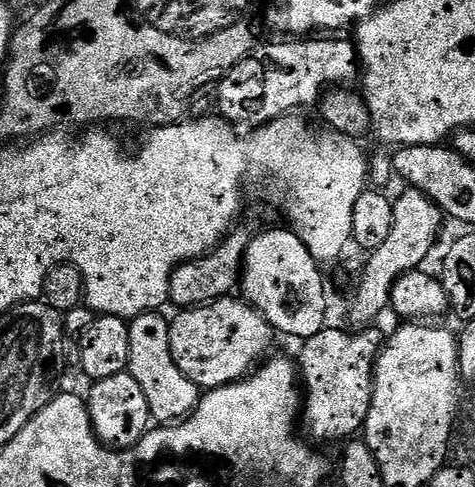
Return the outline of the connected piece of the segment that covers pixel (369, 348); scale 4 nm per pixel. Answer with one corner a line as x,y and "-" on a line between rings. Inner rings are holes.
328,325
321,333
302,340
297,358
297,367
301,372
301,383
305,388
305,423
312,440
320,439
323,443
335,443
338,439
350,440
358,436
369,417
369,405
375,392
375,363
385,346
385,335
375,329
351,329
342,331
339,327

